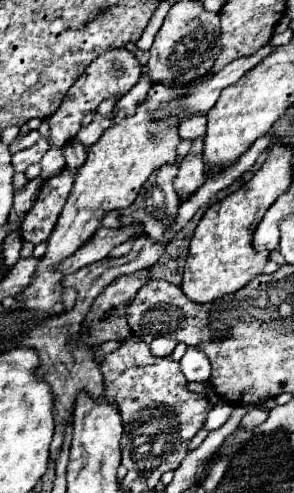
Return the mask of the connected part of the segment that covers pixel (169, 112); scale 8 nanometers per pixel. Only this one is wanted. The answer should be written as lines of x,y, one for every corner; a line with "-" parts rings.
263,46
263,50
257,50
253,54
253,58
237,58
235,62
227,64
221,72
213,74
211,78
207,78
205,82
193,84
187,90
187,98
183,102
171,102
159,110
155,110
155,114
151,116
151,120
165,120
169,116
177,116
177,118
185,118
191,114
207,114
211,110
211,106
215,106
219,94
223,88
235,84
245,72
249,72
255,64
259,64
267,54
271,54
271,46

